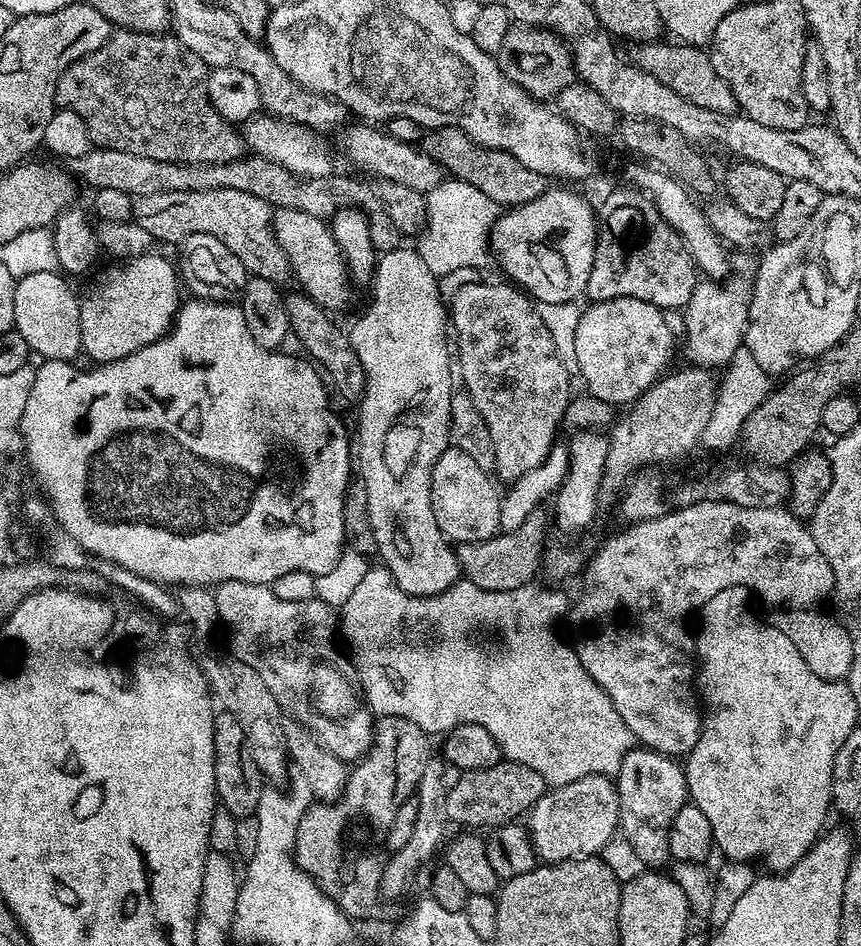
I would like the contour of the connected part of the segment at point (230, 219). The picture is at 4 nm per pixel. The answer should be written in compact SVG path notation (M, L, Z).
M233 188L204 190L170 190L135 197L132 205L134 220L161 244L179 245L187 236L210 234L218 238L242 262L249 276L266 278L284 286L292 276L292 267L272 229L273 206L252 192Z

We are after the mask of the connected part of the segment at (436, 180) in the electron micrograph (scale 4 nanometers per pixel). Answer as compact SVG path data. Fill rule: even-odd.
M356 122L353 128L345 127L344 132L344 152L348 155L348 160L361 173L369 174L371 177L379 178L387 182L393 180L398 182L398 186L406 186L410 190L418 190L427 194L434 186L438 186L442 179L442 169L434 158L426 155L423 147L398 142L386 130L378 129L368 122Z

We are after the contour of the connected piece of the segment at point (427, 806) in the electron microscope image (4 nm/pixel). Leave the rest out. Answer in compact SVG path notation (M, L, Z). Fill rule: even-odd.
M430 758L426 762L426 770L422 770L422 778L418 782L414 799L417 801L418 814L414 823L414 832L410 840L397 852L387 857L382 882L380 883L381 897L400 896L408 888L408 880L413 879L414 873L423 867L422 862L426 861L434 852L436 846L445 841L444 831L450 828L450 821L446 814L446 794L449 788L442 780L445 761L440 758Z

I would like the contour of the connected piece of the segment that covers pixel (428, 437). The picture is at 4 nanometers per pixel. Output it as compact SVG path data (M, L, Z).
M401 246L383 253L377 259L375 272L370 279L372 286L372 305L347 329L348 340L354 346L354 354L358 354L358 362L362 362L362 370L366 374L366 386L361 394L358 407L360 407L360 425L354 428L354 440L358 445L358 476L366 486L366 502L370 502L370 526L374 530L376 539L376 552L381 556L383 567L387 568L398 587L411 596L421 594L435 594L444 591L457 580L461 579L460 563L456 557L455 547L444 537L442 530L438 530L438 522L434 522L434 510L430 502L430 478L434 474L434 462L442 458L442 454L450 447L448 431L450 430L450 398L454 391L454 364L448 361L450 356L450 320L446 315L446 300L442 295L442 284L438 277L432 273L426 262L422 262L420 253L412 246Z

